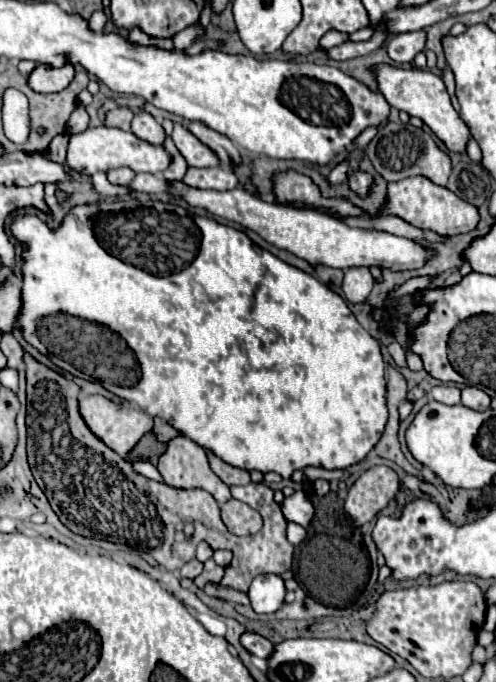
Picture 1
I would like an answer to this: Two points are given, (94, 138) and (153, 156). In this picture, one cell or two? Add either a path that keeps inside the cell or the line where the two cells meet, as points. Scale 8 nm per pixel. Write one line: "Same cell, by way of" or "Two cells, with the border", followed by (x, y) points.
Same cell, by way of (142, 151)

